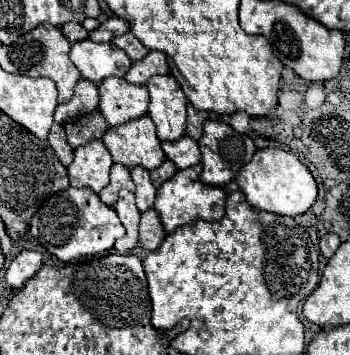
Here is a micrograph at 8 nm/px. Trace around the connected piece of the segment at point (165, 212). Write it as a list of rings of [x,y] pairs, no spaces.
[[[193,165],[189,169],[177,171],[167,183],[157,189],[157,199],[153,209],[159,213],[165,233],[173,233],[177,227],[183,227],[193,221],[219,221],[225,215],[225,193],[221,187],[207,187],[199,181],[201,165]]]

